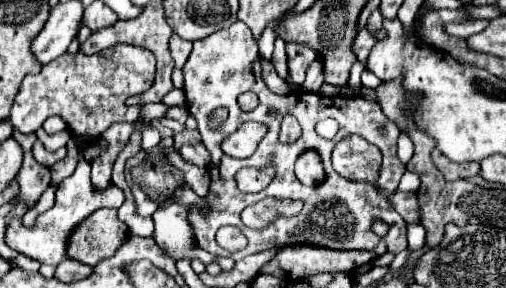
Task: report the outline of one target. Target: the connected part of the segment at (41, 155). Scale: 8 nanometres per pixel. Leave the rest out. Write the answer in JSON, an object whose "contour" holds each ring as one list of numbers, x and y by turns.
{"contour":[[35,142,35,144,33,144,33,156,35,156,35,160,37,160,39,164,43,164,43,166,49,168,49,166,61,162,61,160,67,156,67,148,61,148,61,150,57,150,57,152,47,152,47,150,41,146,41,142]]}

